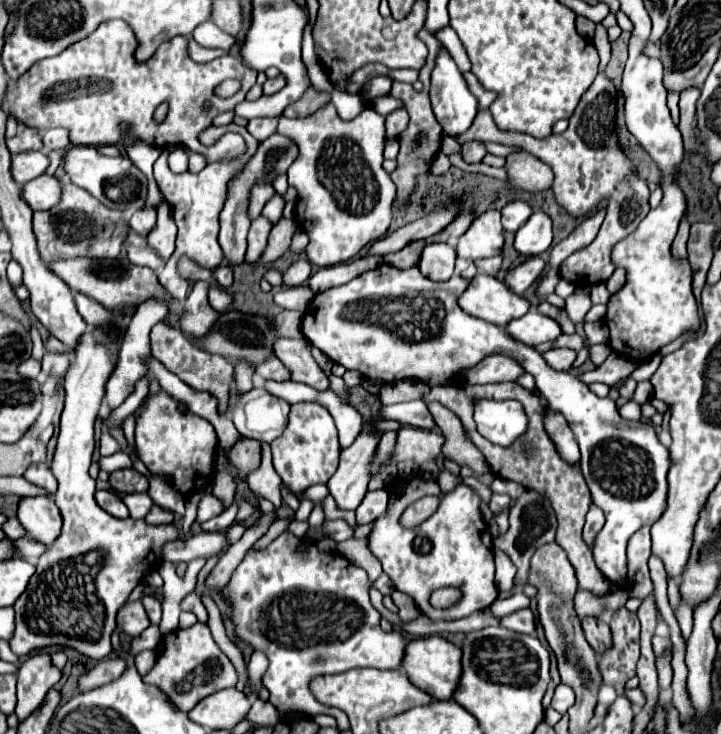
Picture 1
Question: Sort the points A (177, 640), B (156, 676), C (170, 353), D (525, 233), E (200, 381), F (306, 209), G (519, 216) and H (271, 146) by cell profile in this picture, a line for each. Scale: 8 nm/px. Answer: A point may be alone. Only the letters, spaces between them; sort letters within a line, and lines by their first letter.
A B
C E
D
F
G
H

